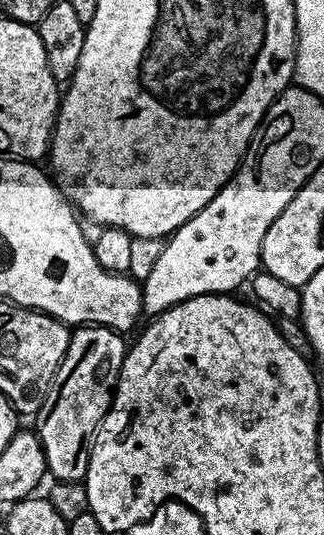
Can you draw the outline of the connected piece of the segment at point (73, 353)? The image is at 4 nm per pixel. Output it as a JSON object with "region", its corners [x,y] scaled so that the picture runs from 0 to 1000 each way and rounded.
{"region":[[[259,606],[219,617],[213,650],[176,688],[157,712],[151,733],[139,740],[139,755],[120,764],[114,809],[120,828],[139,845],[148,888],[170,901],[256,901],[269,892],[275,852],[293,828],[293,809],[355,735],[355,716],[367,710],[367,692],[380,684],[380,669],[392,664],[398,639],[370,619],[340,617],[330,609],[287,609]]]}

